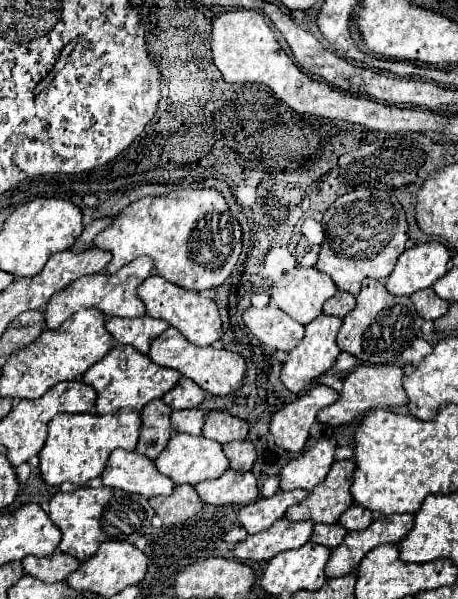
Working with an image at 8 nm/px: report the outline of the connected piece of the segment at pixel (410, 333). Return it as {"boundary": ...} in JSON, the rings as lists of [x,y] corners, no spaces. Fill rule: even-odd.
{"boundary":[[[365,278],[361,292],[357,294],[357,306],[343,318],[343,326],[337,334],[337,344],[343,352],[353,354],[365,364],[389,364],[401,358],[401,352],[421,336],[425,320],[417,316],[409,296],[393,296],[385,284],[375,278]]]}

